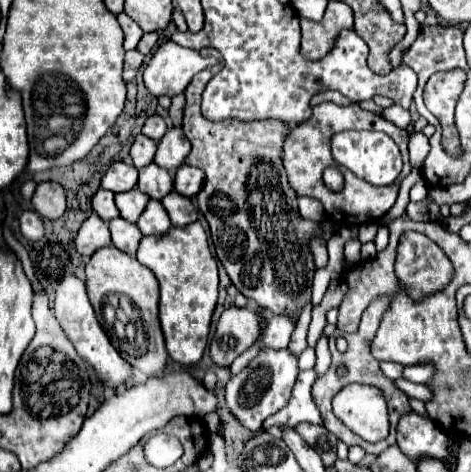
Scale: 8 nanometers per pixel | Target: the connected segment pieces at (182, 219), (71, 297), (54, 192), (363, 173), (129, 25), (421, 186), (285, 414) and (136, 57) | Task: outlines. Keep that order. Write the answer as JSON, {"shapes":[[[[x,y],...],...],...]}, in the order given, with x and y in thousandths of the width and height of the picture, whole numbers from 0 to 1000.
{"shapes":[[[[363,403],[342,428],[346,428],[350,445],[359,449],[359,462],[363,462],[367,479],[397,479],[397,475],[418,466],[418,445],[406,432],[406,424],[376,411],[372,403]]],[[[155,581],[130,589],[130,597],[121,606],[121,619],[117,619],[117,648],[113,648],[113,657],[117,657],[121,682],[142,703],[142,712],[155,725],[163,750],[202,780],[202,788],[214,801],[219,818],[236,822],[236,826],[244,826],[253,818],[265,818],[274,809],[274,801],[278,801],[278,775],[270,775],[270,767],[261,767],[257,750],[240,737],[240,729],[231,725],[227,708],[210,691],[202,657],[197,657],[189,631],[185,631],[185,619],[180,619],[180,597],[172,589],[163,589]]],[[[108,381],[83,386],[70,407],[66,432],[91,462],[117,466],[138,449],[138,403],[130,390]]],[[[728,278],[703,292],[703,318],[715,347],[741,356],[783,390],[830,390],[851,364],[847,314],[822,284],[803,278]]],[[[253,30],[248,42],[253,42],[253,51],[257,51],[261,68],[265,68],[265,106],[287,106],[291,89],[304,76],[304,64],[270,30]]],[[[890,381],[890,386],[877,390],[877,398],[868,403],[870,426],[875,428],[896,426],[907,419],[907,411],[911,411],[911,394],[907,394],[902,381]]],[[[652,784],[652,797],[631,797],[628,809],[622,818],[618,843],[609,852],[609,860],[601,860],[588,877],[580,877],[558,894],[558,911],[584,903],[584,898],[639,898],[639,894],[658,894],[665,898],[686,900],[673,860],[660,847],[660,820],[665,809],[673,805],[673,788],[669,784]]],[[[270,110],[270,119],[265,119],[265,153],[261,153],[261,169],[265,174],[282,174],[287,169],[287,161],[291,161],[291,148],[295,148],[295,140],[304,136],[304,114],[299,110]]]]}

